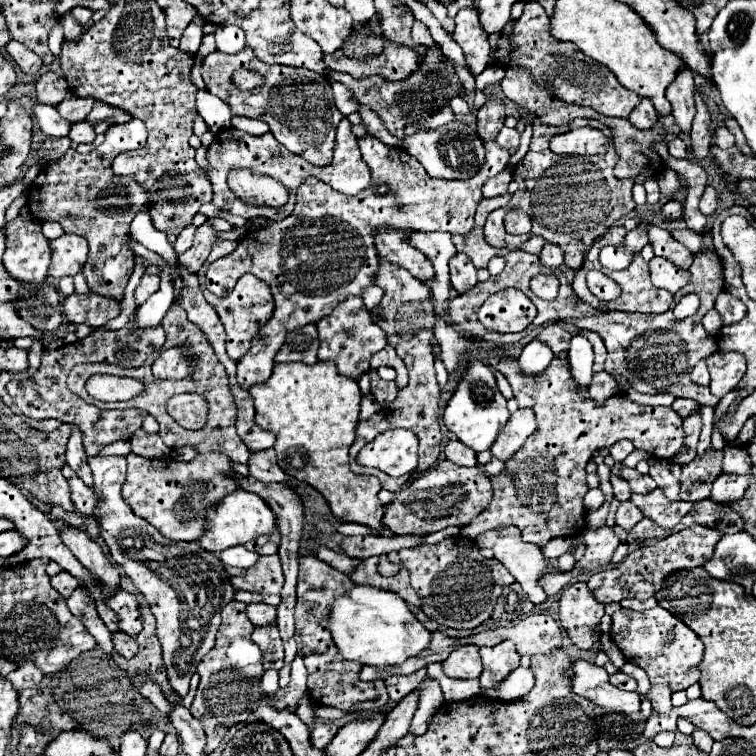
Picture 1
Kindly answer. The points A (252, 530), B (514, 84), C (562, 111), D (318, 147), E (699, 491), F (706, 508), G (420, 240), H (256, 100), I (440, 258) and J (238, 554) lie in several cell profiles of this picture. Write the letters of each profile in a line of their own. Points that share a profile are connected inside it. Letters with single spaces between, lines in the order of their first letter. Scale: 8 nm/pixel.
A
B C
D H
E
F
G I
J

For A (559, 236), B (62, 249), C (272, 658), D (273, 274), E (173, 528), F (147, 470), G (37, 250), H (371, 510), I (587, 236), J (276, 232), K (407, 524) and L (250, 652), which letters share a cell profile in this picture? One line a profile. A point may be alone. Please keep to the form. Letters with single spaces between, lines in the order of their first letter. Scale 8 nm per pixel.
A I
B
C
D J
E F
G
H
K
L

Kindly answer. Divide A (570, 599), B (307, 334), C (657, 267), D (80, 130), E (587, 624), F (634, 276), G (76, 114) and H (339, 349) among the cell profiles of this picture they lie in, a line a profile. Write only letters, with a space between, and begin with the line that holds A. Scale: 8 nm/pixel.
A E
B
C
D
F
G
H

